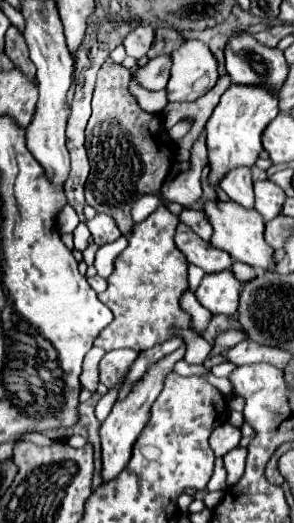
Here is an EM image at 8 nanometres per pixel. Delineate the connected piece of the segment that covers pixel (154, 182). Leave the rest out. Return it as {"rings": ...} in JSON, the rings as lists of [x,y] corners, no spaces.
{"rings":[[[112,59],[102,65],[92,97],[92,117],[86,127],[88,159],[92,165],[86,181],[86,203],[98,213],[110,215],[124,235],[128,235],[134,225],[130,217],[132,203],[146,193],[158,193],[174,163],[174,143],[162,125],[162,117],[140,109],[128,91],[130,79],[132,73]]]}

